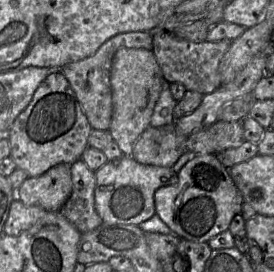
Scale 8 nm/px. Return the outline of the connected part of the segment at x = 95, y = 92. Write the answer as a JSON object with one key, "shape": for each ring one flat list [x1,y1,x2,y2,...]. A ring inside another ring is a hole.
{"shape":[[132,31,117,34,104,42,93,55,71,62,59,70,70,83,92,129,109,130,111,124,113,104,110,74,117,50,122,47,152,49,152,44,152,32]]}

